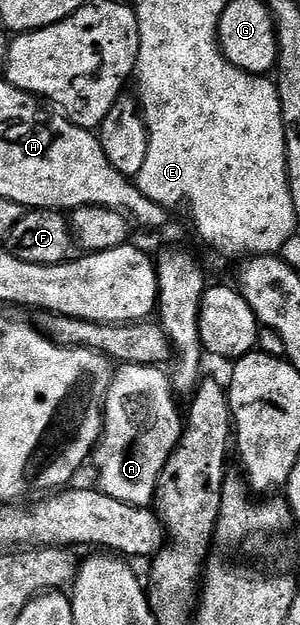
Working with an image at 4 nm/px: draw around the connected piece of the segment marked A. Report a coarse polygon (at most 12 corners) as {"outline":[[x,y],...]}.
{"outline":[[122,364],[91,461],[149,507],[184,431],[172,378]]}

